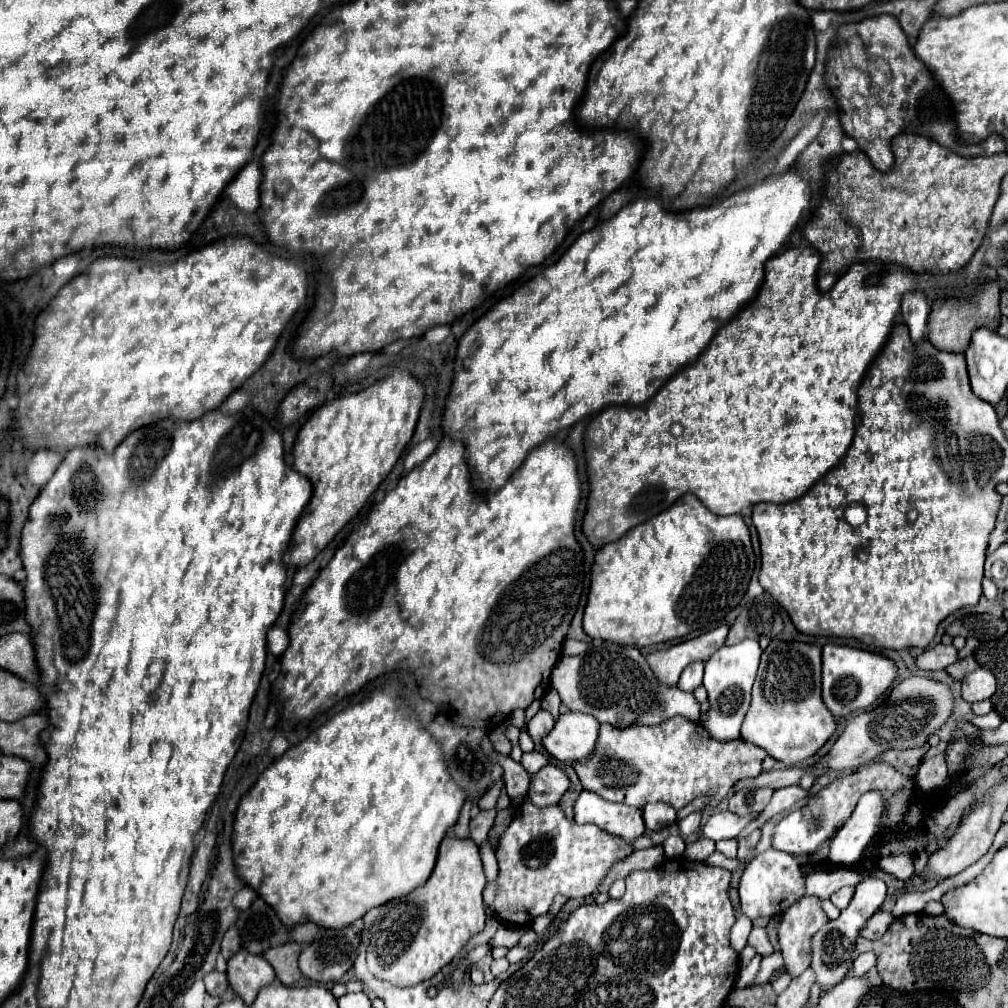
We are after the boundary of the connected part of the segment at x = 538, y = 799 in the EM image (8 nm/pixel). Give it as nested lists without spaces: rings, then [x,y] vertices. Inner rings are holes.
[[[546,765],[538,775],[532,777],[530,789],[528,789],[528,799],[538,805],[538,807],[548,807],[548,805],[558,805],[562,795],[566,793],[570,781],[566,773],[556,767],[556,765]]]

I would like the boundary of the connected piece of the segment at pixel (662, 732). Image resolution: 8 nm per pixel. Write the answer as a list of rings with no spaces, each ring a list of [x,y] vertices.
[[[674,717],[656,727],[630,725],[626,729],[614,729],[610,725],[602,725],[594,753],[588,759],[574,763],[574,769],[584,789],[598,793],[606,801],[638,809],[652,801],[664,801],[682,809],[694,797],[704,793],[712,793],[714,801],[720,803],[736,781],[762,773],[764,757],[766,751],[752,743],[742,739],[718,743],[710,739],[700,723]]]

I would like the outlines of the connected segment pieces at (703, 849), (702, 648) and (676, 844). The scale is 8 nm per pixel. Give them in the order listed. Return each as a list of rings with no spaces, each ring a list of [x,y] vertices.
[[[700,837],[698,841],[688,843],[684,853],[686,853],[686,857],[692,859],[692,861],[706,861],[706,859],[714,853],[714,841],[710,841],[710,839],[706,839],[706,837]]]
[[[720,625],[714,631],[708,631],[700,637],[676,643],[668,649],[654,651],[646,655],[646,661],[654,675],[666,683],[676,685],[680,679],[680,673],[694,661],[708,661],[714,651],[718,651],[728,635],[728,625]]]
[[[670,835],[664,843],[662,843],[662,847],[664,847],[664,853],[672,859],[672,857],[680,857],[682,855],[682,851],[684,851],[684,839],[682,837],[674,837],[674,835]]]

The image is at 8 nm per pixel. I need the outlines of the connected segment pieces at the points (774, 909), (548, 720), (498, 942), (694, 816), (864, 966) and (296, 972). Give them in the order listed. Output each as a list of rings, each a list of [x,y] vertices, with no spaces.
[[[766,849],[764,853],[756,855],[744,869],[740,877],[740,907],[742,913],[750,919],[756,917],[774,917],[776,913],[784,913],[792,903],[796,903],[804,895],[804,875],[800,871],[800,865],[794,855],[778,851],[778,849]]]
[[[540,709],[540,711],[528,721],[528,733],[530,733],[534,745],[540,745],[542,739],[552,731],[552,727],[554,727],[552,715],[550,715],[548,711],[542,711],[542,709]]]
[[[500,925],[498,927],[498,931],[494,933],[494,937],[490,939],[490,947],[494,949],[494,947],[514,947],[516,943],[518,943],[518,939],[522,937],[522,933],[524,933],[526,929],[524,927],[514,927],[514,925]]]
[[[694,811],[694,813],[690,813],[688,817],[684,817],[684,819],[678,823],[678,827],[680,827],[680,835],[686,837],[686,835],[698,831],[698,827],[700,827],[700,819],[702,819],[702,811]]]
[[[866,951],[866,953],[862,953],[862,955],[856,957],[854,967],[852,967],[852,973],[864,975],[864,973],[868,973],[872,967],[876,967],[876,955],[874,955],[872,951]]]
[[[288,943],[288,945],[282,945],[282,947],[270,947],[262,955],[274,967],[276,977],[284,985],[296,985],[304,979],[300,969],[298,969],[298,955],[300,955],[298,943]]]

